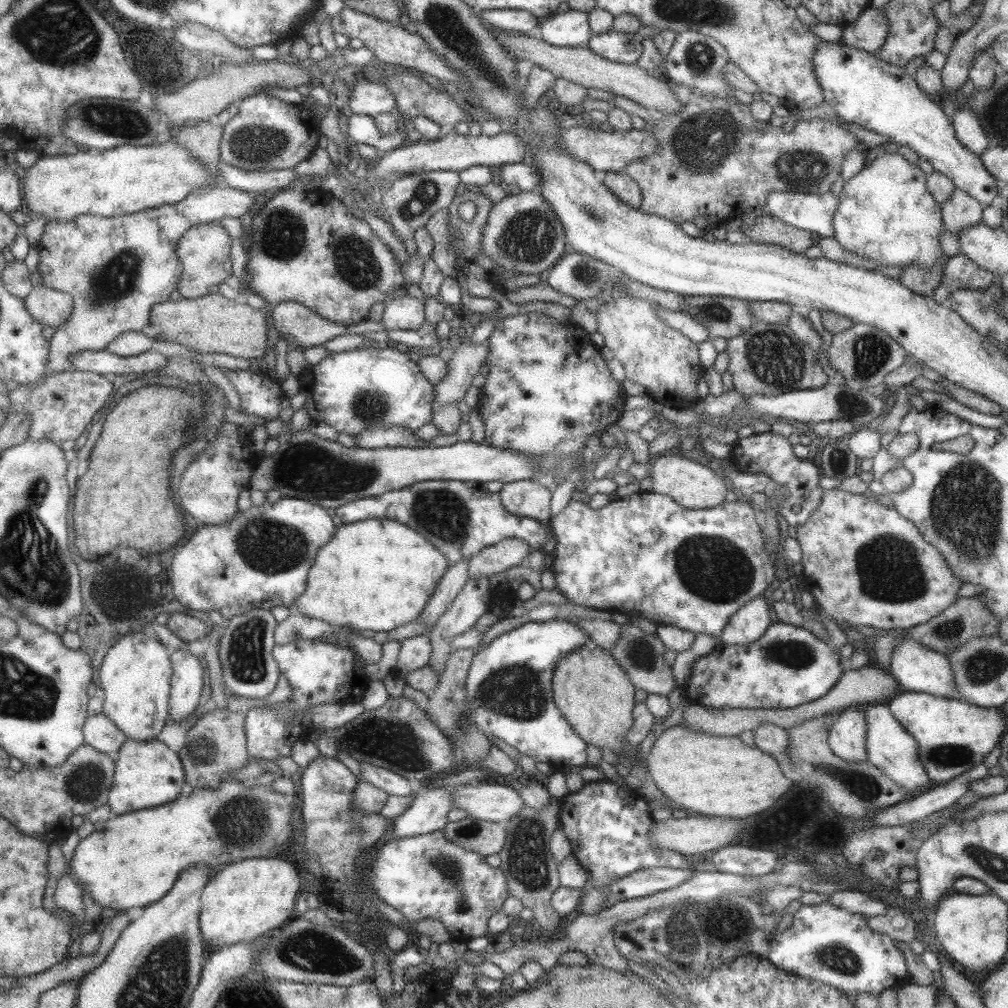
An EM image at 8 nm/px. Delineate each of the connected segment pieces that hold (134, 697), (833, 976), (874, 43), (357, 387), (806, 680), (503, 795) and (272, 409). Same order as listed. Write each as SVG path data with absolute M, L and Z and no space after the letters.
M143 633L120 636L106 650L100 666L102 713L129 740L143 742L156 739L169 719L171 675L170 652L159 639L147 637Z
M827 901L801 904L791 925L768 941L766 959L798 977L834 986L851 998L861 993L878 995L884 988L909 981L903 955L890 936L872 931L862 914L847 912Z
M866 7L855 20L841 24L840 41L843 45L874 53L885 40L888 31L886 16L880 11Z
M377 346L358 348L347 352L330 352L317 364L307 365L305 370L296 377L299 383L299 393L305 395L302 409L311 418L313 425L325 422L338 433L357 436L365 430L400 426L411 431L432 422L433 388L421 374L416 362L392 347Z
M778 621L771 623L753 642L744 645L719 643L708 654L697 657L690 664L684 698L688 703L720 709L792 709L801 703L817 700L837 682L842 672L837 649L829 648L810 630Z
M497 782L461 785L451 792L451 801L452 808L461 808L469 816L504 825L523 807L516 787Z
M223 369L230 388L238 395L239 412L247 416L259 416L273 420L279 416L284 393L280 384L268 376L246 370Z

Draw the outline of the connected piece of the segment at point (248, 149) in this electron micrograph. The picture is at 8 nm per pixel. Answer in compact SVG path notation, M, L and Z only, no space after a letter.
M263 92L237 102L237 113L222 127L220 162L243 170L279 170L305 160L317 147L320 130L315 114L303 104L287 104Z

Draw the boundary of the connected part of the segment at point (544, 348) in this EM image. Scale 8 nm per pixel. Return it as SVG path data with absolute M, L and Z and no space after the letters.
M535 312L515 314L515 316L501 318L500 321L496 322L493 333L486 340L486 345L489 348L485 355L484 364L489 368L489 371L485 376L485 384L479 389L479 400L477 400L476 406L473 408L482 418L484 424L484 439L482 442L485 444L493 448L510 448L523 454L530 454L534 458L542 458L542 456L550 456L550 454L552 456L570 456L572 452L583 451L583 442L585 442L586 438L589 438L589 436L597 437L604 432L607 426L614 424L620 417L626 394L623 392L622 386L613 380L606 360L603 359L596 346L593 346L589 334L579 328L573 321L569 322L569 324L557 324L551 318L547 318L543 314L535 314Z

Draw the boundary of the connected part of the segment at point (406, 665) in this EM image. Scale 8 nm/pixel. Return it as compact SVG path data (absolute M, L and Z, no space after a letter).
M417 635L403 639L396 658L396 673L404 674L428 664L431 645L428 635Z

